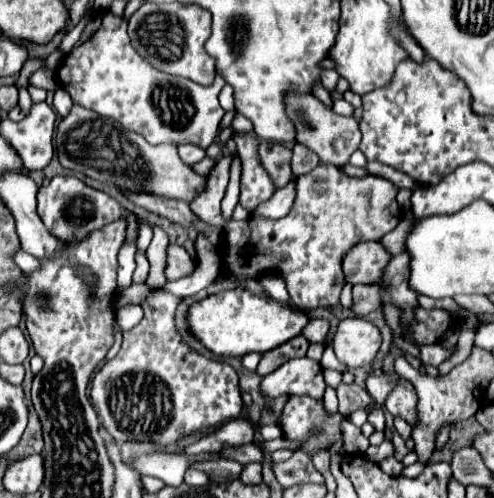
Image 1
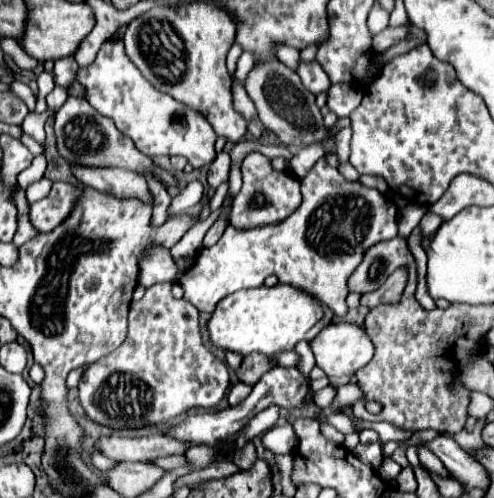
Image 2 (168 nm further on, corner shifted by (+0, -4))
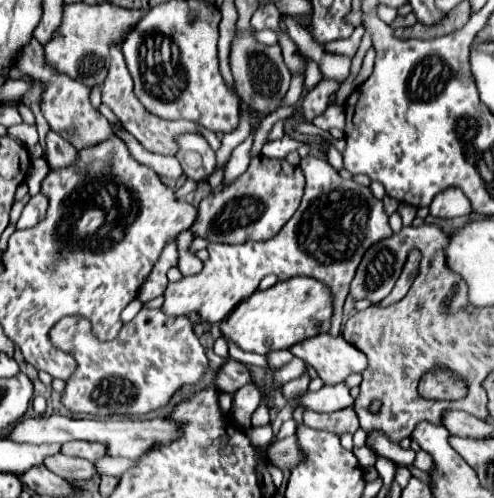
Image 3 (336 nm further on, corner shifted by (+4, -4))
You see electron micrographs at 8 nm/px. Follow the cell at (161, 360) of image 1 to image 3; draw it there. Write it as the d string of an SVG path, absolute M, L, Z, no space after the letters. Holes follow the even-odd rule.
M143 306L111 342L99 342L91 332L91 324L77 316L63 318L51 330L51 340L55 346L71 352L79 364L61 396L65 408L101 418L117 414L141 416L159 410L169 404L179 388L199 384L209 368L193 322L187 316L167 316L161 308Z

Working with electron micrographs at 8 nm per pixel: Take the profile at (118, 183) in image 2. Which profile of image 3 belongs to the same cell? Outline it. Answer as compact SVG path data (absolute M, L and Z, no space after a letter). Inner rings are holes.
M55 132L47 134L47 162L51 168L63 168L77 162L77 150L67 144L67 140L61 140L61 136L55 136Z

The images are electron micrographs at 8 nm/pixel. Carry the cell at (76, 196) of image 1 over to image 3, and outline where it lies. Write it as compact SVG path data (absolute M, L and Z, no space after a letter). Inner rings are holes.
M43 192L35 194L35 196L25 204L23 214L21 214L19 222L17 222L17 228L21 230L21 228L31 228L31 226L39 224L39 222L45 218L45 214L47 214L47 206L49 206L49 198L47 198Z

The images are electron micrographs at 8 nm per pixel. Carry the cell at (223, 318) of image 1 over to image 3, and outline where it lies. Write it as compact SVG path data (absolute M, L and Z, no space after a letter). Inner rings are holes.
M297 276L287 282L277 282L275 286L267 288L267 290L257 290L247 300L241 300L239 306L233 308L233 312L229 316L225 316L225 320L221 322L221 334L229 342L235 342L241 350L269 354L273 350L285 350L301 340L307 340L307 338L317 336L321 332L327 332L331 326L329 318L331 318L331 296L329 296L327 286L319 284L315 278Z

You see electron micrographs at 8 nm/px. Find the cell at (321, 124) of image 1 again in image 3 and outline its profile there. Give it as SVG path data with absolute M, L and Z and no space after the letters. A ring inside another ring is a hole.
M253 30L245 32L245 34L237 32L231 42L229 64L231 64L231 72L233 72L233 80L235 80L235 92L251 110L261 112L261 114L273 114L279 110L279 106L289 90L291 74L283 62L281 48L277 44L263 46L263 44L255 42Z

